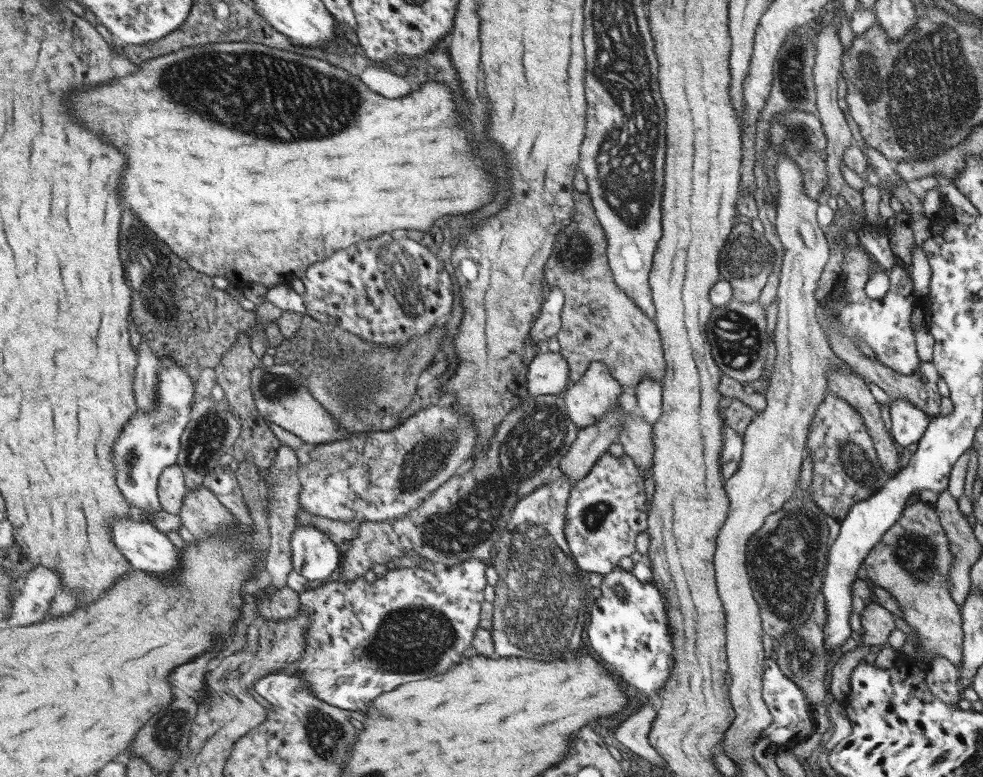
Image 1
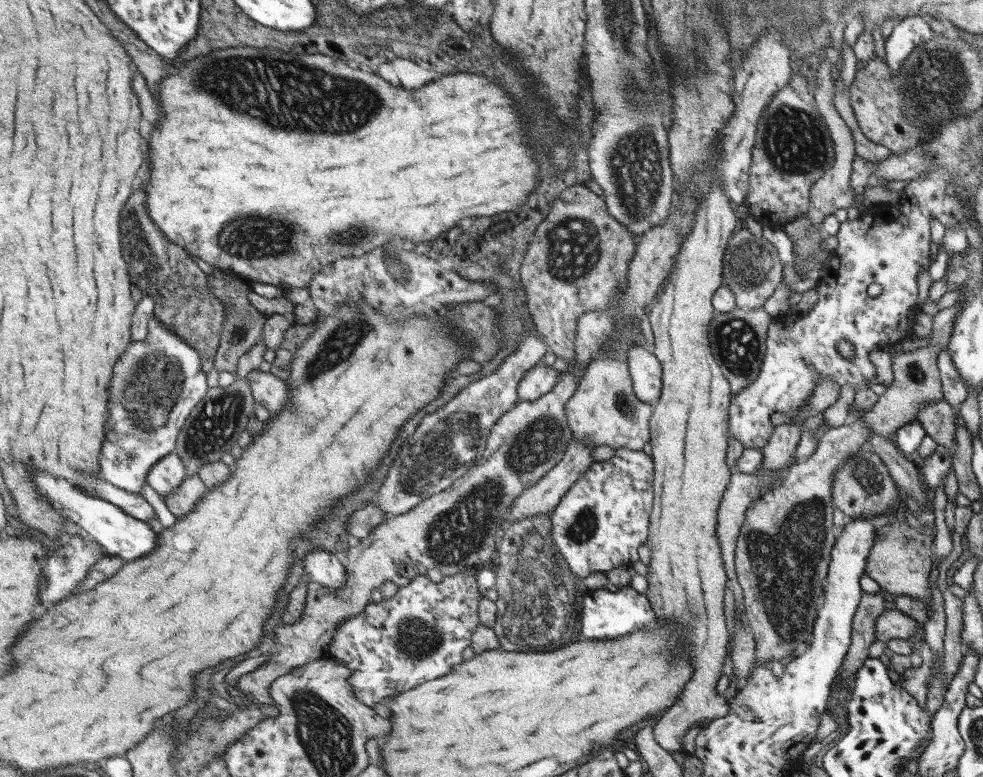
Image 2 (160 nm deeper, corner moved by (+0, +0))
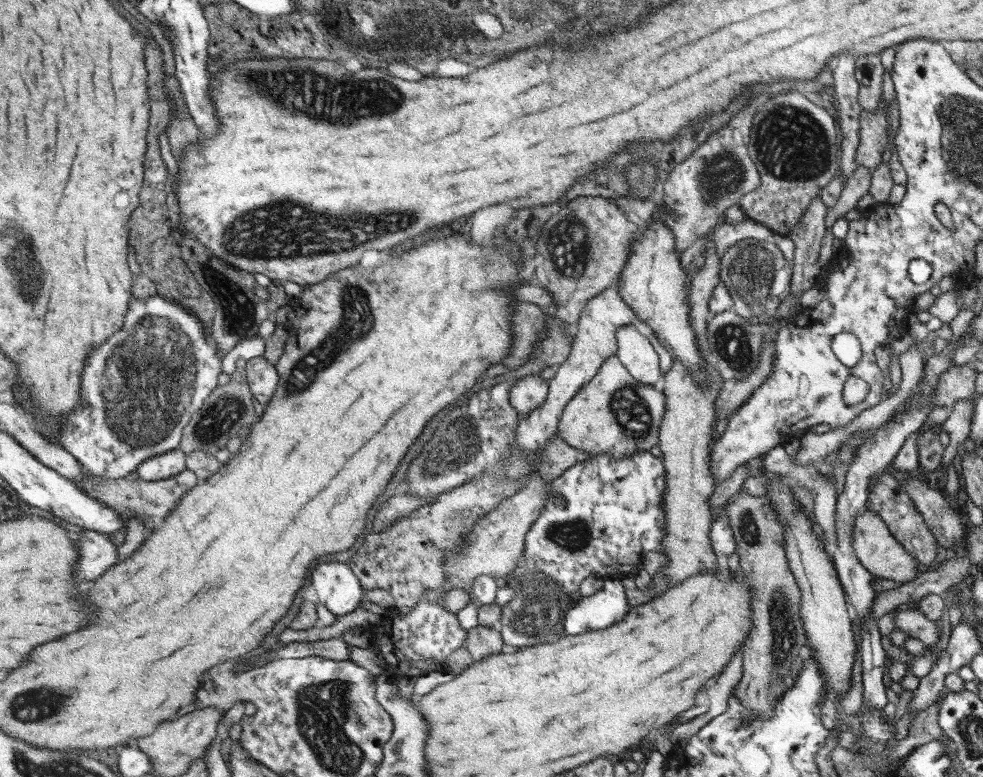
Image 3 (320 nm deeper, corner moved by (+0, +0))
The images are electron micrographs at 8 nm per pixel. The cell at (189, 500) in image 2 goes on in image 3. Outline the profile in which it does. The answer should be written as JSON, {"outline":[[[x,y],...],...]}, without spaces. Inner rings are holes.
{"outline":[[[187,470],[172,476],[170,479],[148,481],[138,478],[125,479],[105,479],[99,475],[93,475],[92,479],[85,477],[75,482],[78,487],[91,498],[96,498],[116,510],[119,514],[137,514],[140,516],[159,516],[166,519],[182,502],[182,498],[190,492],[192,488],[198,486],[202,480],[196,472]]]}

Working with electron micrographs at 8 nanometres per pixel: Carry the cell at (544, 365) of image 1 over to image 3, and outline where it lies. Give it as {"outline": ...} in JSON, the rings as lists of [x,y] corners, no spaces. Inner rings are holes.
{"outline":[[[527,375],[513,386],[510,401],[521,416],[526,416],[546,403],[550,393],[550,382],[545,376]]]}

